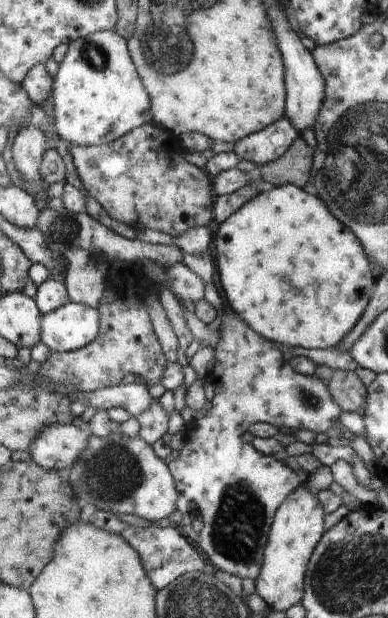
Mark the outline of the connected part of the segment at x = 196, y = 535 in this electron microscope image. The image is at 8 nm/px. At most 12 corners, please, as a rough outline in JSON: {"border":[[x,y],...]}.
{"border":[[232,309],[212,407],[168,465],[181,532],[255,581],[301,481],[242,435],[341,409]]}

